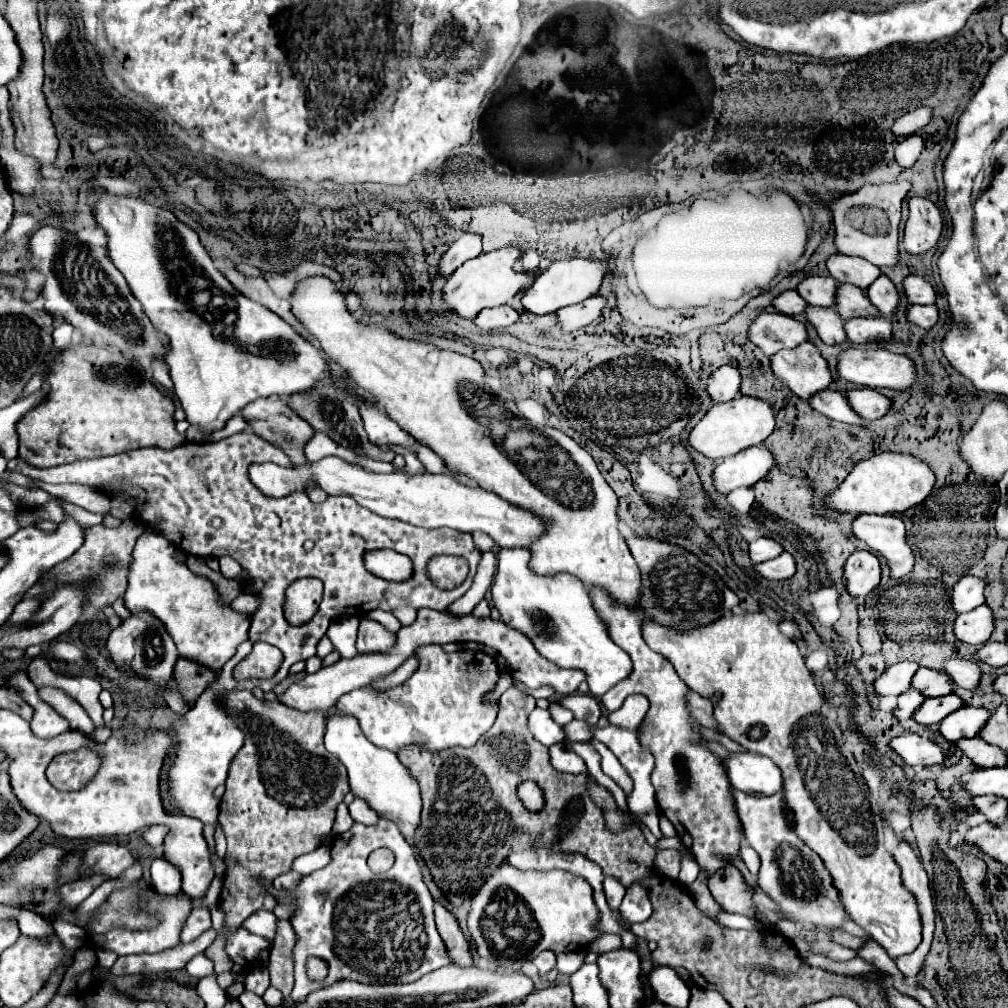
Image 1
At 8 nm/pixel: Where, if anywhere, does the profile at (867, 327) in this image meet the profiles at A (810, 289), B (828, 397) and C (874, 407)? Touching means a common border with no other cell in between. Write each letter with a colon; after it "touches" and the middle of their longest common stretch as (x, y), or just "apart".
A: apart
B: apart
C: apart

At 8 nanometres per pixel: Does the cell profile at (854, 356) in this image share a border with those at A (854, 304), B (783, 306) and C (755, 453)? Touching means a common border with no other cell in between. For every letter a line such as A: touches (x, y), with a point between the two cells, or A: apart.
A: apart
B: apart
C: apart

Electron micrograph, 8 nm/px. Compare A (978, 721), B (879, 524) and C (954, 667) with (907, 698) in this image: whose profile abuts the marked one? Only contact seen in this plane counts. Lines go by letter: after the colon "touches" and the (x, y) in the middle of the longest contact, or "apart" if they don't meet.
A: apart
B: apart
C: apart

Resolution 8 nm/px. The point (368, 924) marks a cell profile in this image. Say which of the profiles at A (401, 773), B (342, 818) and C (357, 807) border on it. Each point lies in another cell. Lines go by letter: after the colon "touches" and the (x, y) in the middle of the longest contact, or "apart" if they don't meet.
A: touches (388, 819)
B: touches (346, 830)
C: touches (365, 823)

